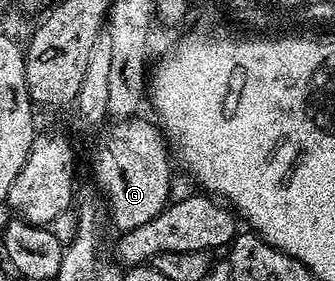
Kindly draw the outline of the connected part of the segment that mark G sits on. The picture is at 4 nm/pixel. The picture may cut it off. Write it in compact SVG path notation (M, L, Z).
M141 115L118 120L98 139L97 150L93 153L92 180L107 202L108 216L112 224L117 224L118 230L121 231L140 227L143 223L155 219L155 215L164 211L165 206L171 201L171 153L158 126L152 120L149 121L144 121Z

